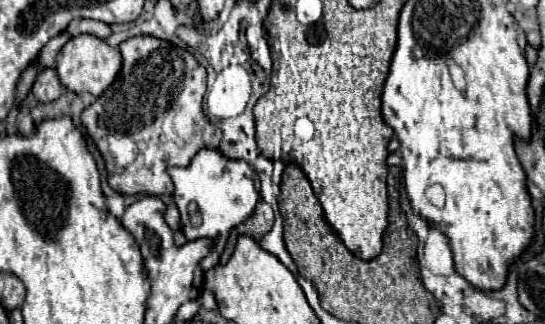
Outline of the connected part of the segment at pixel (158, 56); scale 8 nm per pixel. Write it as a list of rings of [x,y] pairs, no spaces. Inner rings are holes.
[[[133,36],[121,42],[119,50],[123,54],[119,76],[89,108],[81,112],[81,122],[105,158],[109,172],[107,180],[115,192],[125,196],[171,196],[173,182],[167,168],[187,166],[201,148],[217,148],[223,138],[221,128],[211,124],[203,112],[207,72],[191,52],[155,36]],[[169,126],[175,128],[175,140],[169,140]],[[109,134],[125,134],[137,144],[139,152],[133,164],[117,166],[113,162],[107,148]]]

